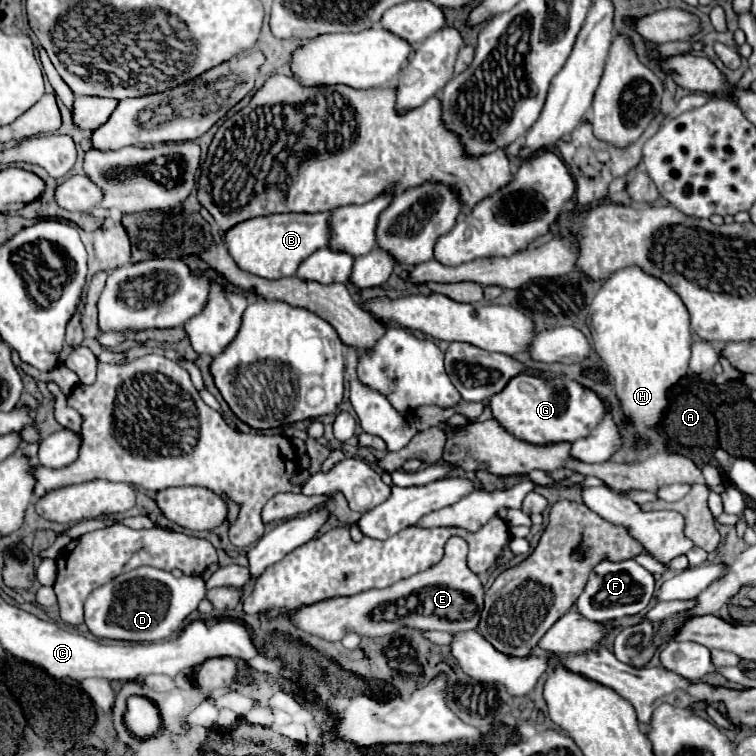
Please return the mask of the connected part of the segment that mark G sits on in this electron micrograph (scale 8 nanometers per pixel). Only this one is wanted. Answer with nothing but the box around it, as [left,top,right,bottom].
[490,375,604,445]

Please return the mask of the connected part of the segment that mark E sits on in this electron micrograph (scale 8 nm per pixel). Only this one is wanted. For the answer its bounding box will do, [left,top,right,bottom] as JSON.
[290,535,484,641]

